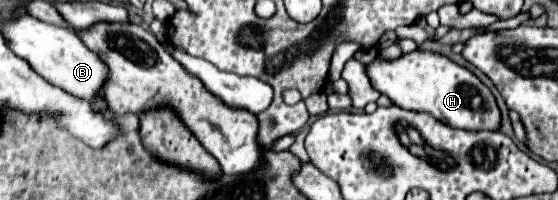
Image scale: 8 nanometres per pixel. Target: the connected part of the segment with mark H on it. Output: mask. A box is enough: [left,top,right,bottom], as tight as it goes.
[367,50,501,132]

